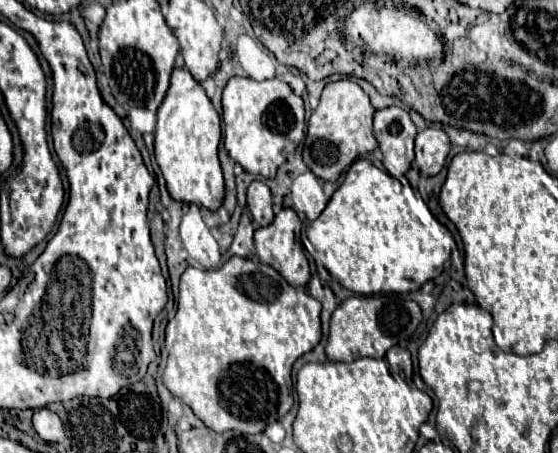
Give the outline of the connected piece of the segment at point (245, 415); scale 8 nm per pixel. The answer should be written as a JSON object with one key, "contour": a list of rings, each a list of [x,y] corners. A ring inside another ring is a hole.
{"contour":[[[231,257],[223,267],[219,269],[195,269],[195,267],[187,267],[185,273],[181,275],[181,285],[179,285],[179,301],[177,301],[177,313],[175,317],[167,323],[165,329],[165,347],[169,351],[169,359],[167,359],[167,367],[163,371],[163,383],[165,387],[171,391],[173,397],[179,397],[183,403],[187,403],[193,413],[215,433],[223,433],[223,431],[239,431],[239,433],[261,433],[269,423],[279,421],[291,407],[293,407],[293,381],[291,381],[291,369],[293,363],[305,355],[307,351],[311,351],[319,341],[321,341],[321,303],[317,299],[313,299],[309,293],[291,287],[273,267],[253,261],[253,259],[245,259],[245,257]]]}

